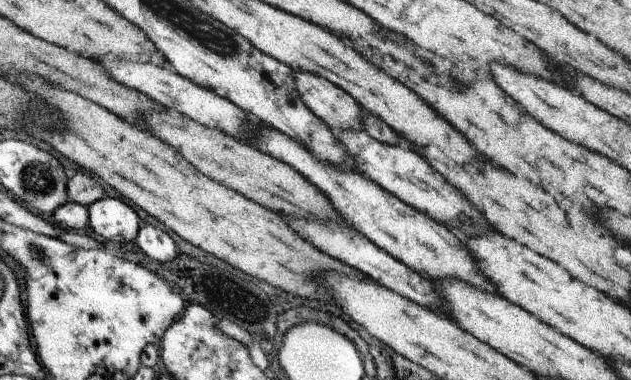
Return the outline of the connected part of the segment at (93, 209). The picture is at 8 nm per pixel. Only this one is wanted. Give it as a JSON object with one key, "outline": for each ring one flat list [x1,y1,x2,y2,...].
{"outline":[[103,198,87,207,89,225,106,240,133,240,139,231,139,216,119,198]]}

